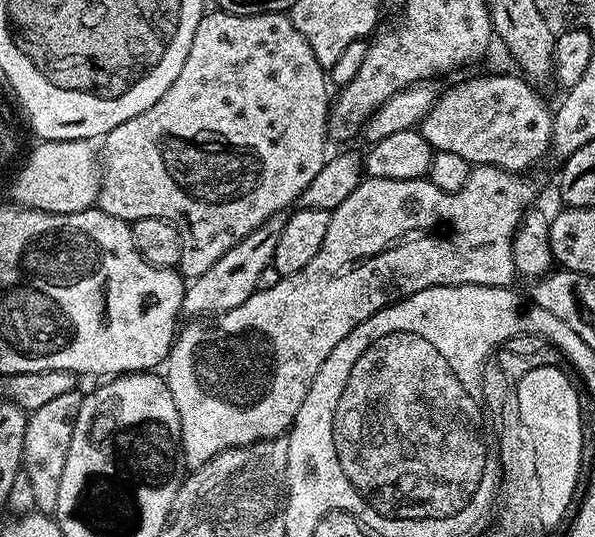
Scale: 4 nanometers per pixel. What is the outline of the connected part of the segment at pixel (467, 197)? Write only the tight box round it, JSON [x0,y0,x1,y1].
[166,164,536,470]

